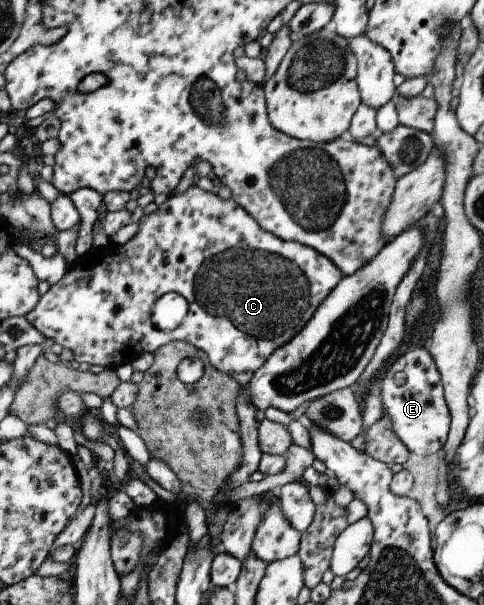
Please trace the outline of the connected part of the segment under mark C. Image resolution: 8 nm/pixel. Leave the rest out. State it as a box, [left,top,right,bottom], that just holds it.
[23,185,341,372]

